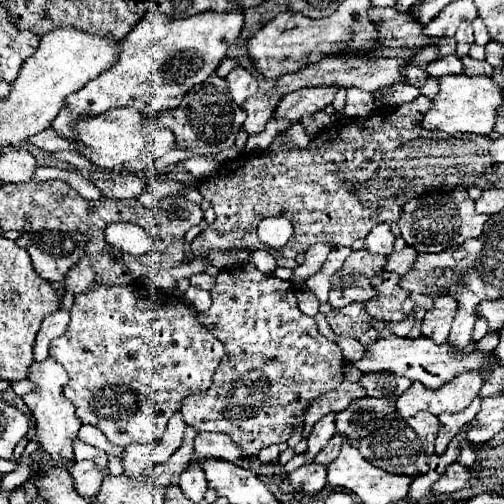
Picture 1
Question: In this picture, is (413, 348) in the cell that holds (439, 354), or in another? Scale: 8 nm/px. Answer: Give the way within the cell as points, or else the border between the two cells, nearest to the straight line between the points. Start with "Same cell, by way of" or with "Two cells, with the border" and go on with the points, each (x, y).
Same cell, by way of (432, 358)

